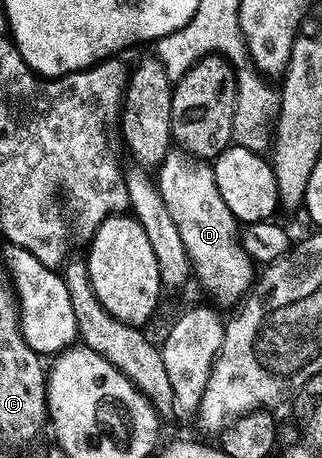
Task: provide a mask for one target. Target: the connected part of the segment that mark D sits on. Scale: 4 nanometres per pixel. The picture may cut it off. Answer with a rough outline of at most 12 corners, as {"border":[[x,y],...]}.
{"border":[[173,149],[161,196],[195,279],[236,308],[259,271],[208,162]]}

